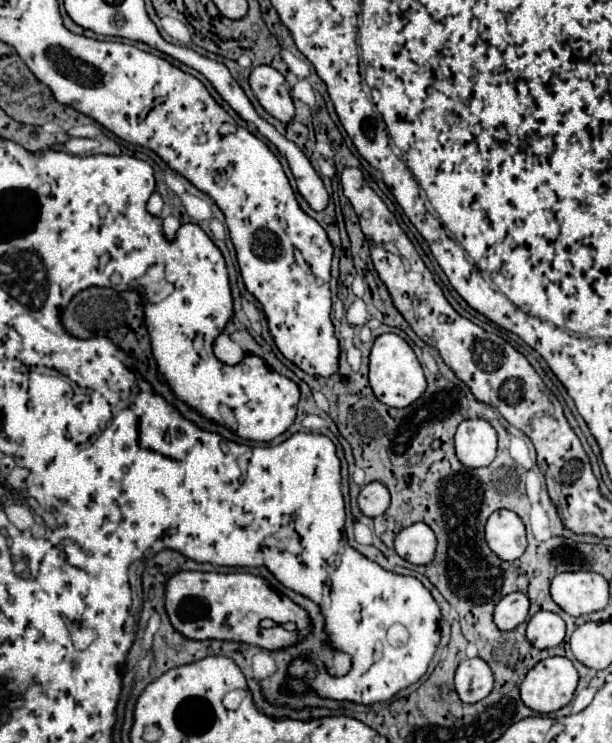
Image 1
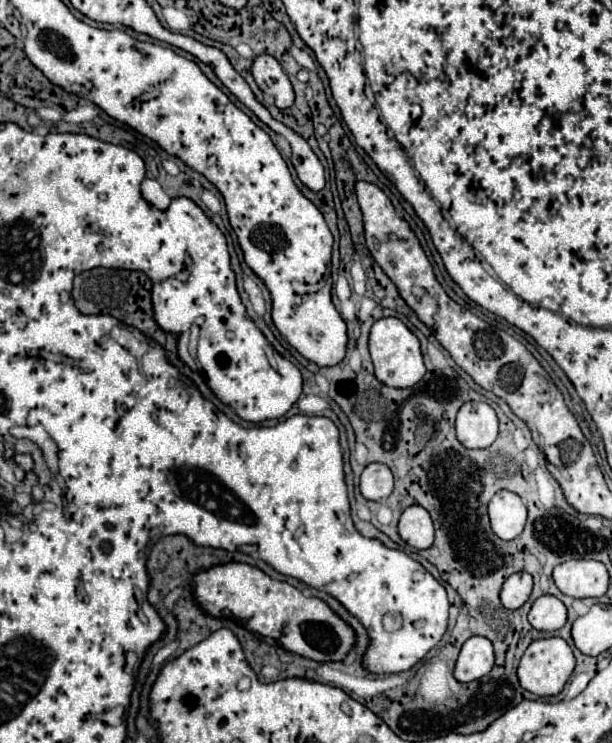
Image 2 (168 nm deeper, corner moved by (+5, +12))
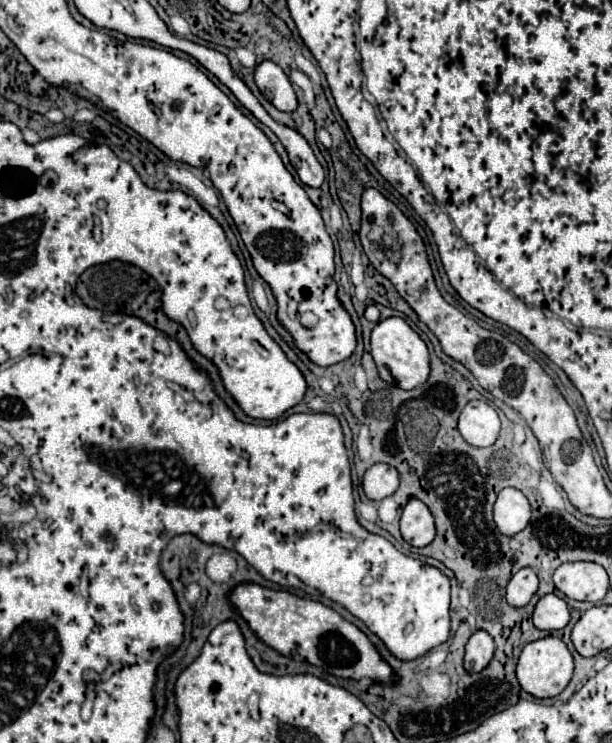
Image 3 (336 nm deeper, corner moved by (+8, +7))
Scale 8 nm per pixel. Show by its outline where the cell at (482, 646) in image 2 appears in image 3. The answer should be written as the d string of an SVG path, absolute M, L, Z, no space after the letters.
M478 629L476 633L472 633L472 637L466 643L464 667L470 673L480 673L490 663L492 655L494 655L494 641L492 641L492 637L484 629Z

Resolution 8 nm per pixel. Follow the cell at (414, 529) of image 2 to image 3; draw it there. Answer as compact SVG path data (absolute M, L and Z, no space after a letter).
M410 499L404 507L400 519L400 533L404 541L408 541L414 547L426 547L428 543L432 543L436 535L434 517L420 499Z

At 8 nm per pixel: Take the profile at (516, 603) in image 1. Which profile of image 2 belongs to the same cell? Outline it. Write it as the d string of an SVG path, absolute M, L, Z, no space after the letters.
M519 572L519 574L509 576L501 588L501 604L507 610L521 608L527 602L531 588L533 588L533 580L527 572Z

